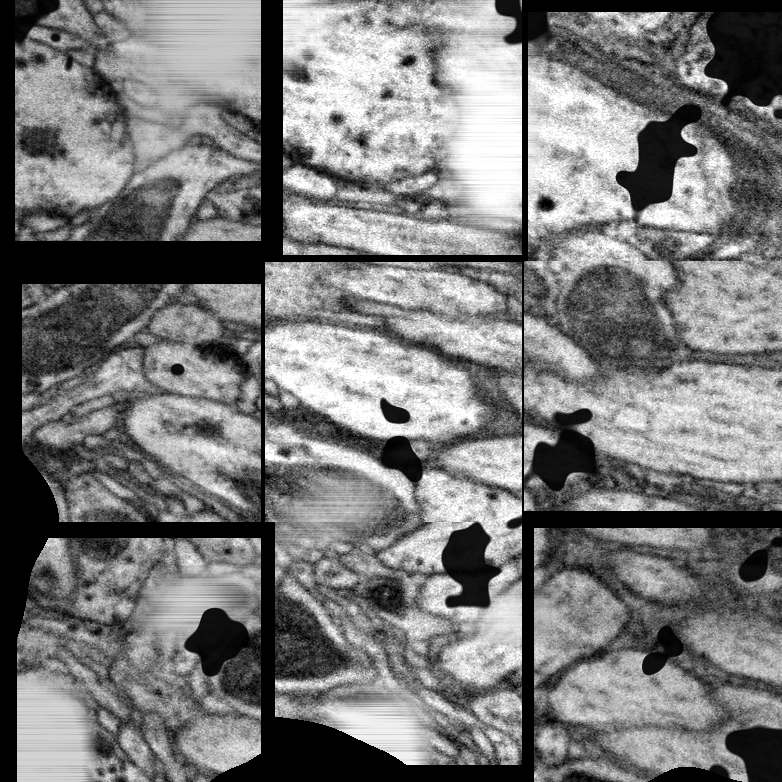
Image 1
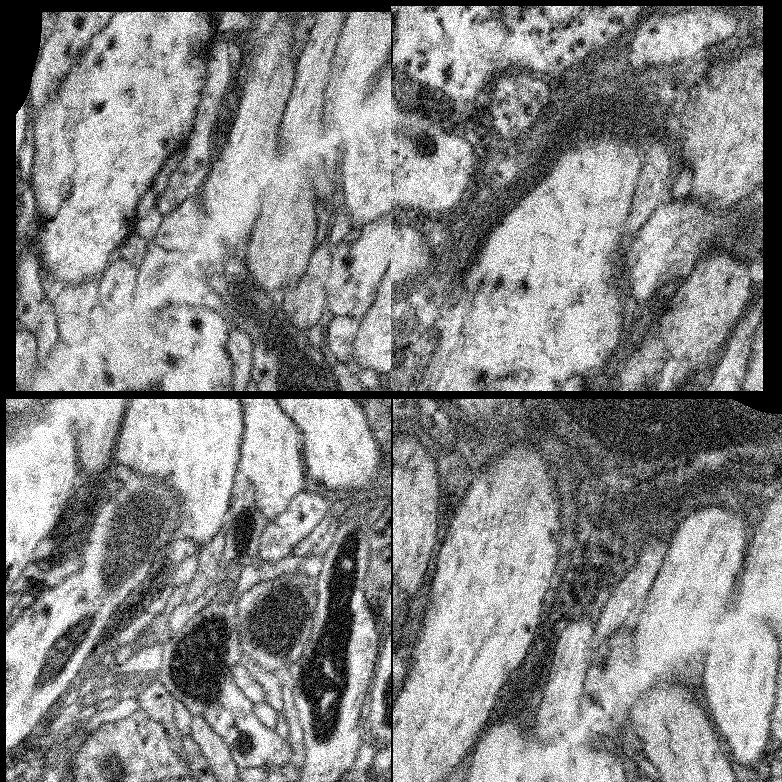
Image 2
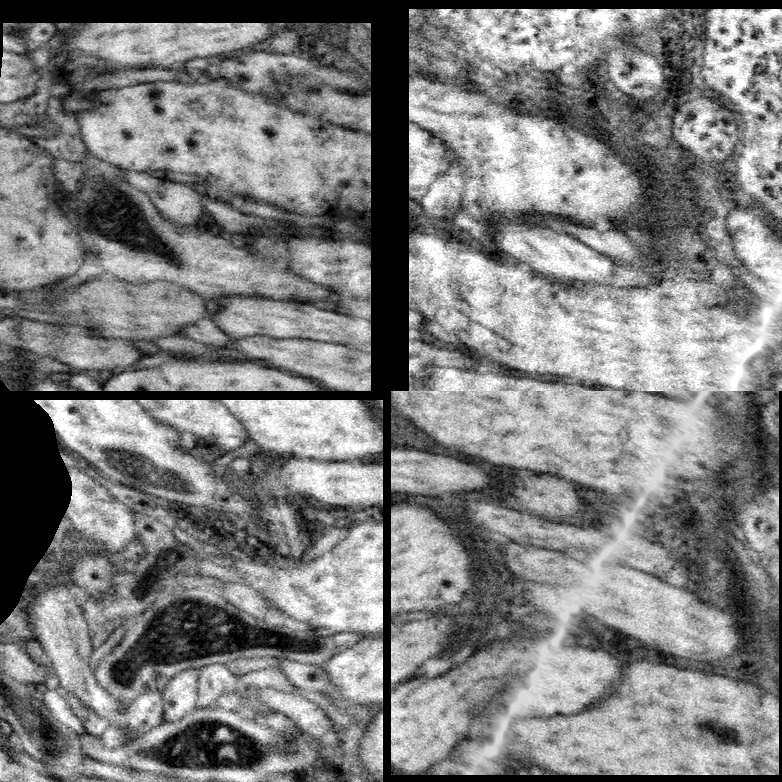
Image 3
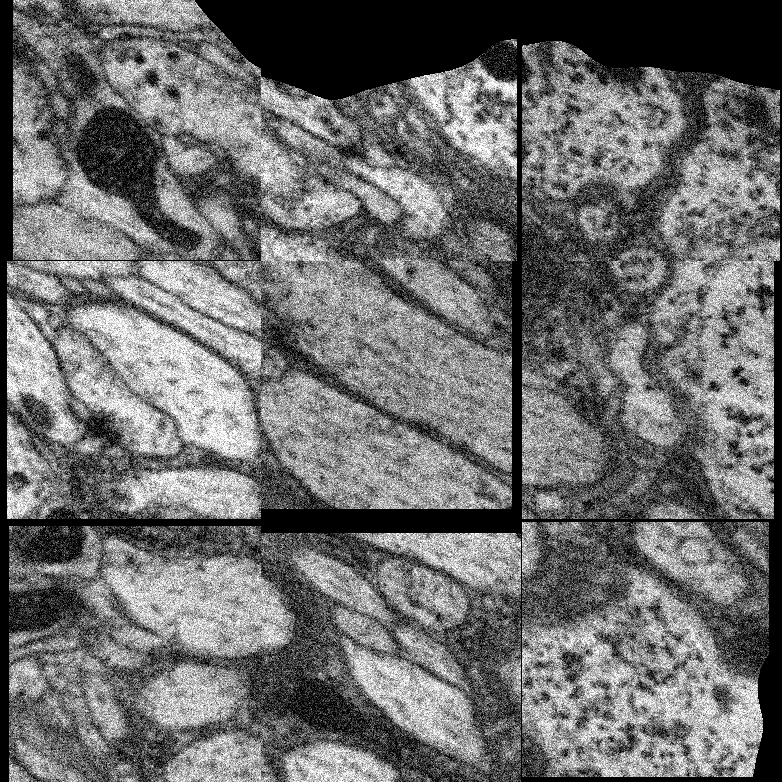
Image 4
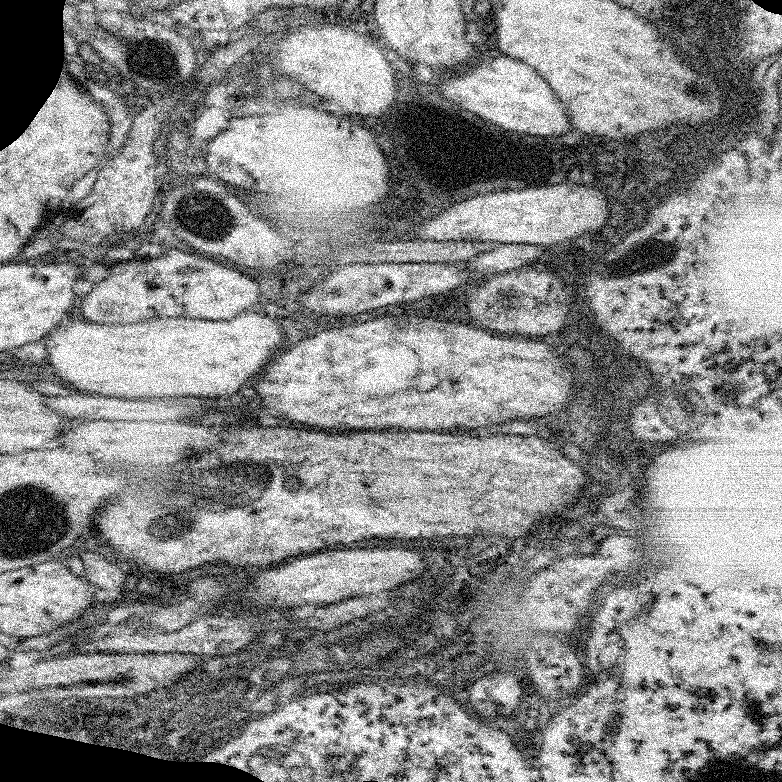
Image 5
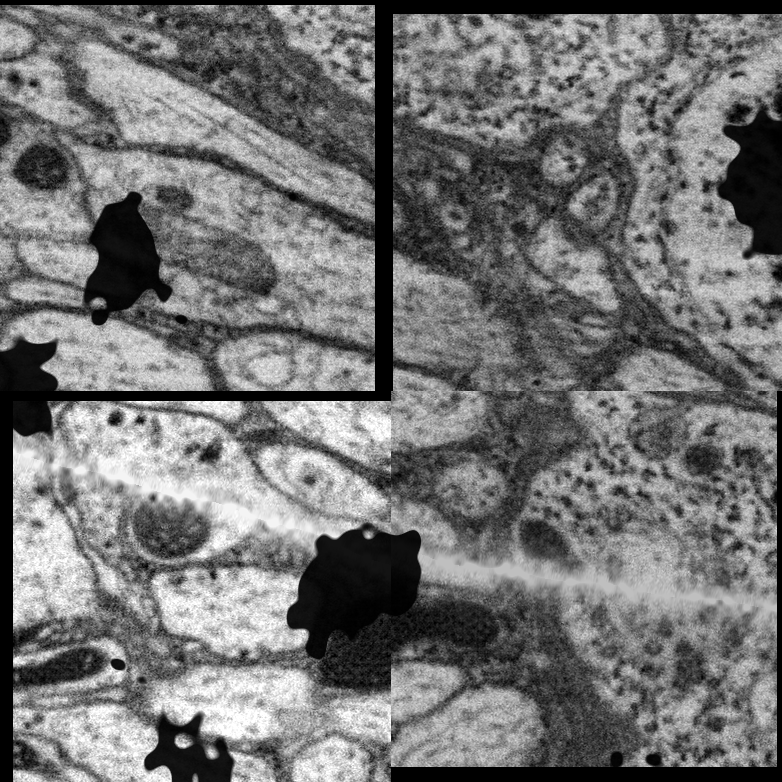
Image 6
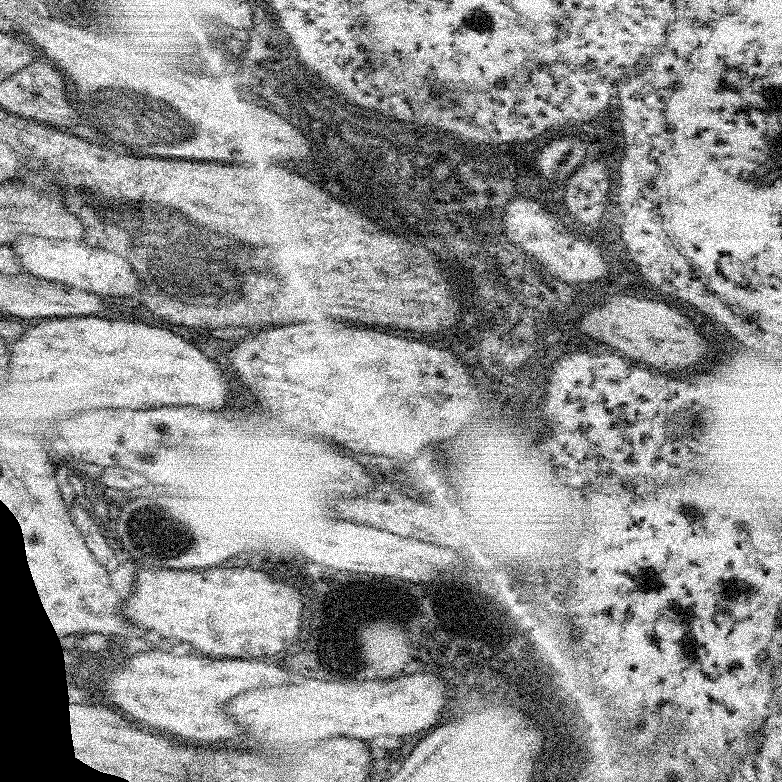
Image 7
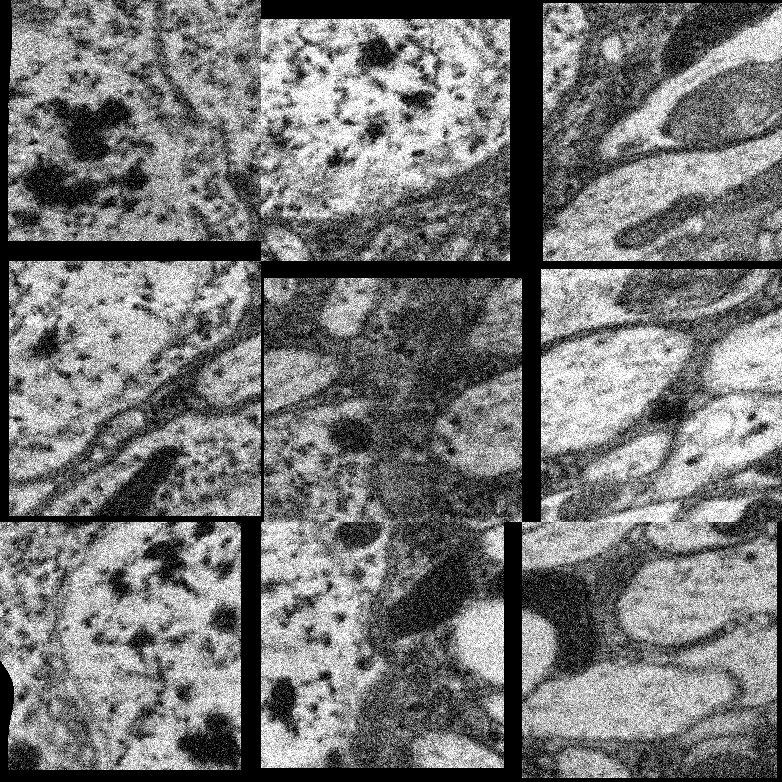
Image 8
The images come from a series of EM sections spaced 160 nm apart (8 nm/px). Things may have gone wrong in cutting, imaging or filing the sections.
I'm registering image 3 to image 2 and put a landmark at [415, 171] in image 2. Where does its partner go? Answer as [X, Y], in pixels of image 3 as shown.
[630, 23]

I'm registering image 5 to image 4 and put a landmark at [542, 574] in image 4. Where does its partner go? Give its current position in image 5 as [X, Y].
[639, 373]

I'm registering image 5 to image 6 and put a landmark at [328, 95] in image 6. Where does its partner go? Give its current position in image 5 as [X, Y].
[276, 670]

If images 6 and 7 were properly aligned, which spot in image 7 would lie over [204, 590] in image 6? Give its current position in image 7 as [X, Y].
[210, 589]

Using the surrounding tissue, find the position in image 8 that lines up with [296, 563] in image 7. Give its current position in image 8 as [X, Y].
[592, 556]

